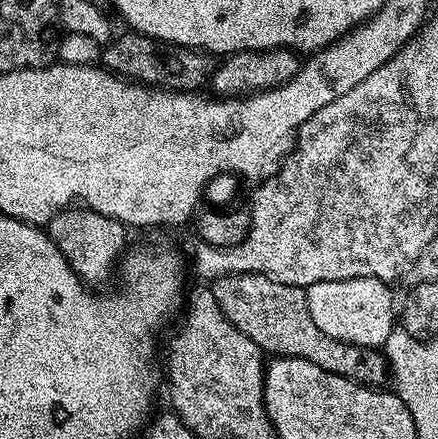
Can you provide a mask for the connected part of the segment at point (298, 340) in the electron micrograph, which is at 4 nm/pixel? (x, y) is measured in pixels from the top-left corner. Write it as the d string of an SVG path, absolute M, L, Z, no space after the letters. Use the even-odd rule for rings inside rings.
M233 273L230 277L219 277L212 282L211 288L215 303L219 303L223 315L227 315L230 323L239 327L239 331L243 331L243 335L247 335L247 339L255 342L266 354L307 359L307 363L315 363L315 367L323 367L323 371L331 371L361 385L381 387L386 384L390 372L384 352L360 349L358 345L323 335L307 311L305 289L254 273Z

